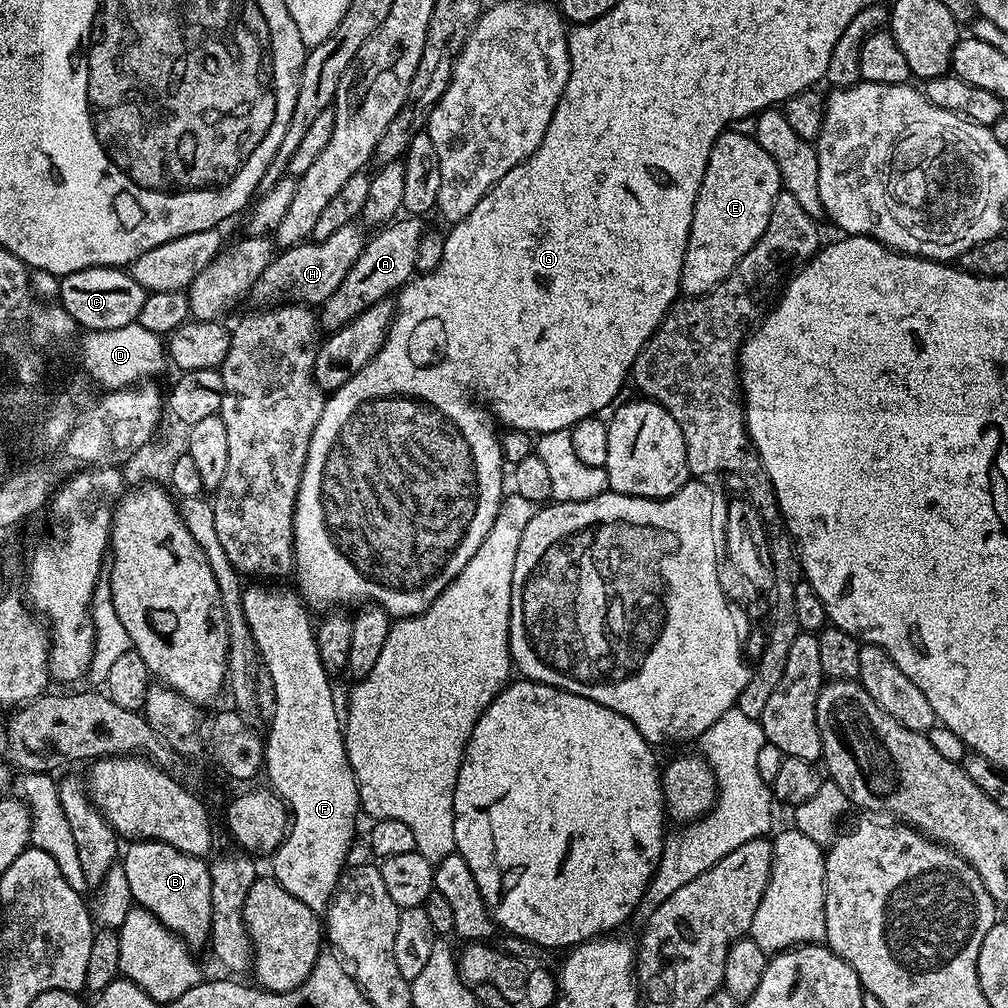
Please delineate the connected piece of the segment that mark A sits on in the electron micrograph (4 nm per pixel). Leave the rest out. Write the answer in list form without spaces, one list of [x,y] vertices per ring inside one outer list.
[[[408,214],[383,225],[379,231],[367,237],[358,262],[354,262],[354,266],[350,266],[350,274],[342,278],[342,286],[338,286],[338,290],[334,290],[334,294],[330,294],[327,302],[320,306],[318,324],[323,331],[346,326],[358,314],[362,314],[362,310],[366,310],[374,302],[389,299],[393,294],[399,293],[413,279],[418,246],[426,231],[424,222],[421,217]]]

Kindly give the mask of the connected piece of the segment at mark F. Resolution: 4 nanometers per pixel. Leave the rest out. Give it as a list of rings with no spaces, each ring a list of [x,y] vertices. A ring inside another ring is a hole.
[[[252,582],[252,585],[245,587],[242,592],[242,606],[246,614],[246,622],[252,631],[252,637],[256,643],[256,654],[259,663],[268,671],[268,676],[272,679],[272,721],[268,724],[268,732],[266,731],[266,743],[264,746],[264,766],[263,771],[268,772],[267,783],[270,785],[271,791],[275,792],[281,800],[284,801],[289,813],[290,823],[284,841],[276,847],[275,852],[271,853],[272,869],[270,875],[283,888],[290,890],[290,894],[294,894],[294,898],[298,898],[298,902],[306,902],[306,906],[310,906],[310,910],[314,910],[317,914],[323,913],[327,909],[328,904],[332,901],[332,895],[336,893],[336,887],[340,881],[340,874],[344,871],[349,863],[348,851],[352,848],[352,839],[356,836],[356,815],[361,815],[360,795],[358,794],[358,782],[354,778],[354,770],[348,761],[346,754],[346,746],[344,745],[344,725],[342,723],[341,713],[336,713],[336,700],[332,697],[332,684],[330,675],[322,666],[322,658],[318,658],[318,646],[316,645],[316,630],[314,620],[311,620],[309,609],[306,607],[299,591],[288,588],[271,588],[268,582]]]

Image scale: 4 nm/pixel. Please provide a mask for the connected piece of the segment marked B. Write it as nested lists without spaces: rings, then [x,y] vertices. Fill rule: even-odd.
[[[137,840],[129,843],[122,852],[122,867],[126,882],[130,882],[130,894],[139,907],[146,909],[162,926],[179,936],[189,948],[199,950],[208,944],[210,934],[210,870],[199,856],[191,856],[169,844],[157,840]]]

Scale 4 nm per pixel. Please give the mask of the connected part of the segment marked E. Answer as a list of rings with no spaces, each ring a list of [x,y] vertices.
[[[725,130],[716,139],[710,150],[710,158],[706,162],[706,174],[702,174],[702,186],[694,202],[694,218],[690,222],[690,238],[686,242],[686,254],[682,258],[682,274],[680,275],[680,290],[685,297],[699,298],[712,292],[729,274],[736,269],[738,262],[762,238],[766,226],[770,222],[770,210],[774,206],[774,198],[782,190],[780,171],[762,150],[755,135],[744,132]]]

